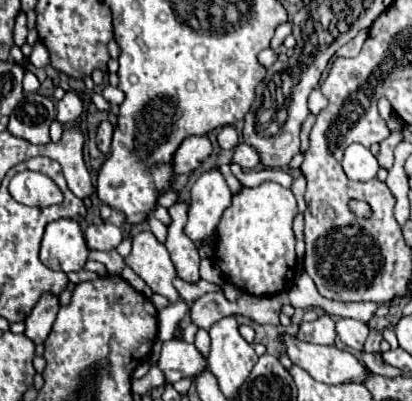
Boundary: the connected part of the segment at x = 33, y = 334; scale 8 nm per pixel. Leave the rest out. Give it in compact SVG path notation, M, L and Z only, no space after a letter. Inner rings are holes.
M44 293L42 299L36 303L36 307L32 309L32 313L28 315L28 319L24 321L26 325L26 331L24 335L28 339L32 339L36 345L44 343L44 339L50 335L52 331L52 323L56 319L56 313L58 313L58 297L50 295L50 293Z

